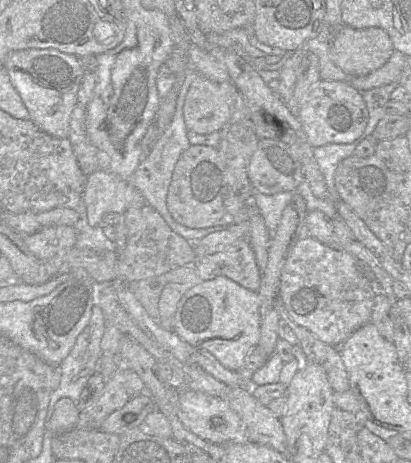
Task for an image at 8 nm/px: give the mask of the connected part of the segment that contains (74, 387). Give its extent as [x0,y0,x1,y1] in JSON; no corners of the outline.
[46,304,107,421]

